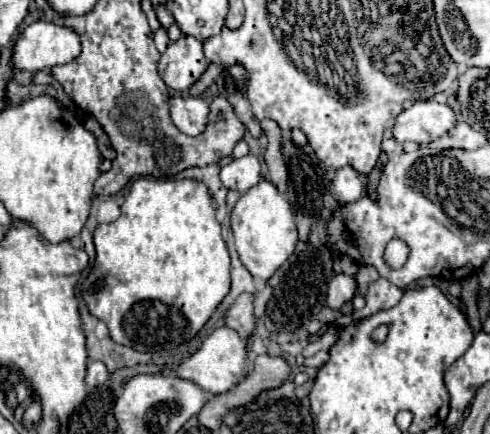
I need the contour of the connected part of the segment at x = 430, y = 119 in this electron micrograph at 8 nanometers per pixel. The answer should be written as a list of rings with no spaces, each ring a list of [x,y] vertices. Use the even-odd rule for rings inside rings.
[[[434,99],[416,101],[404,109],[392,127],[396,141],[414,141],[428,145],[430,141],[440,139],[456,125],[456,115],[450,105],[438,103]]]

